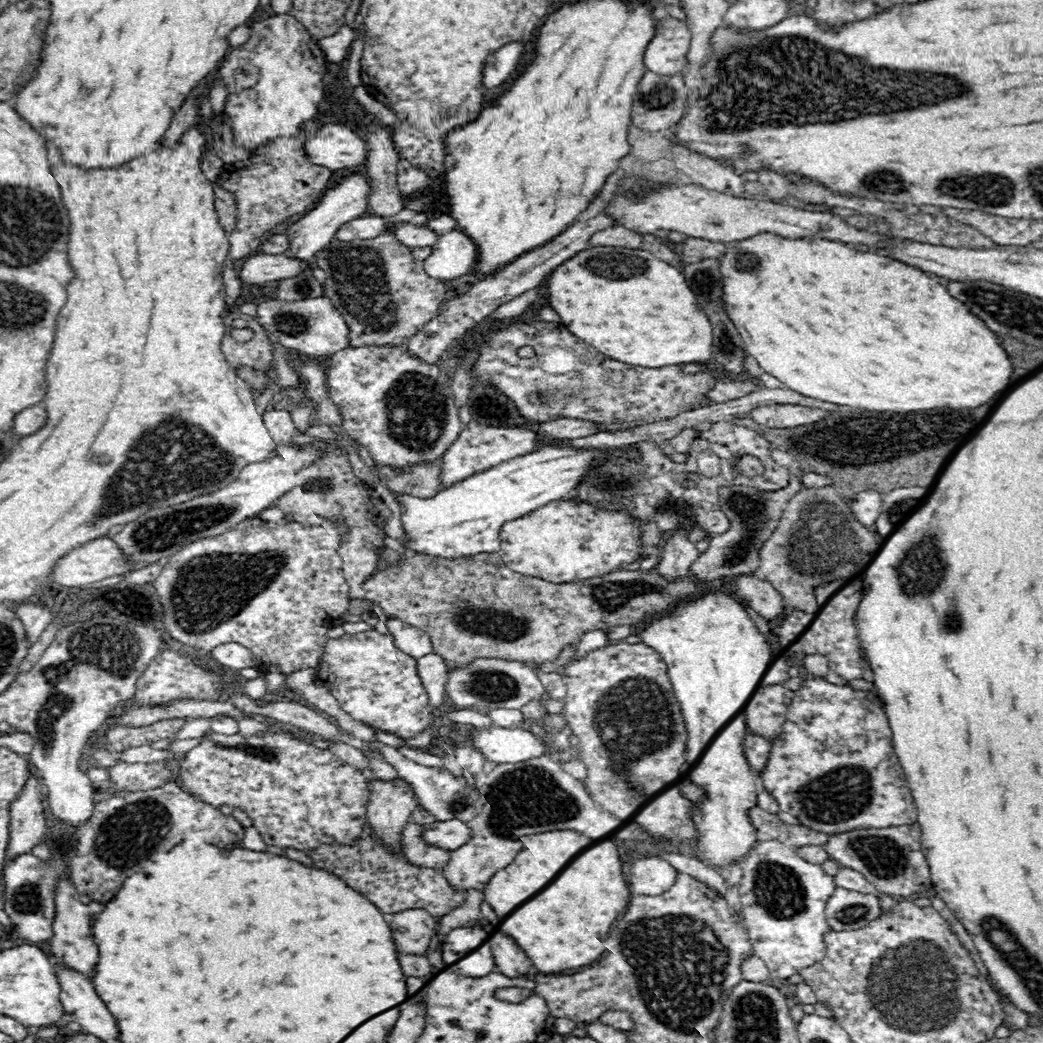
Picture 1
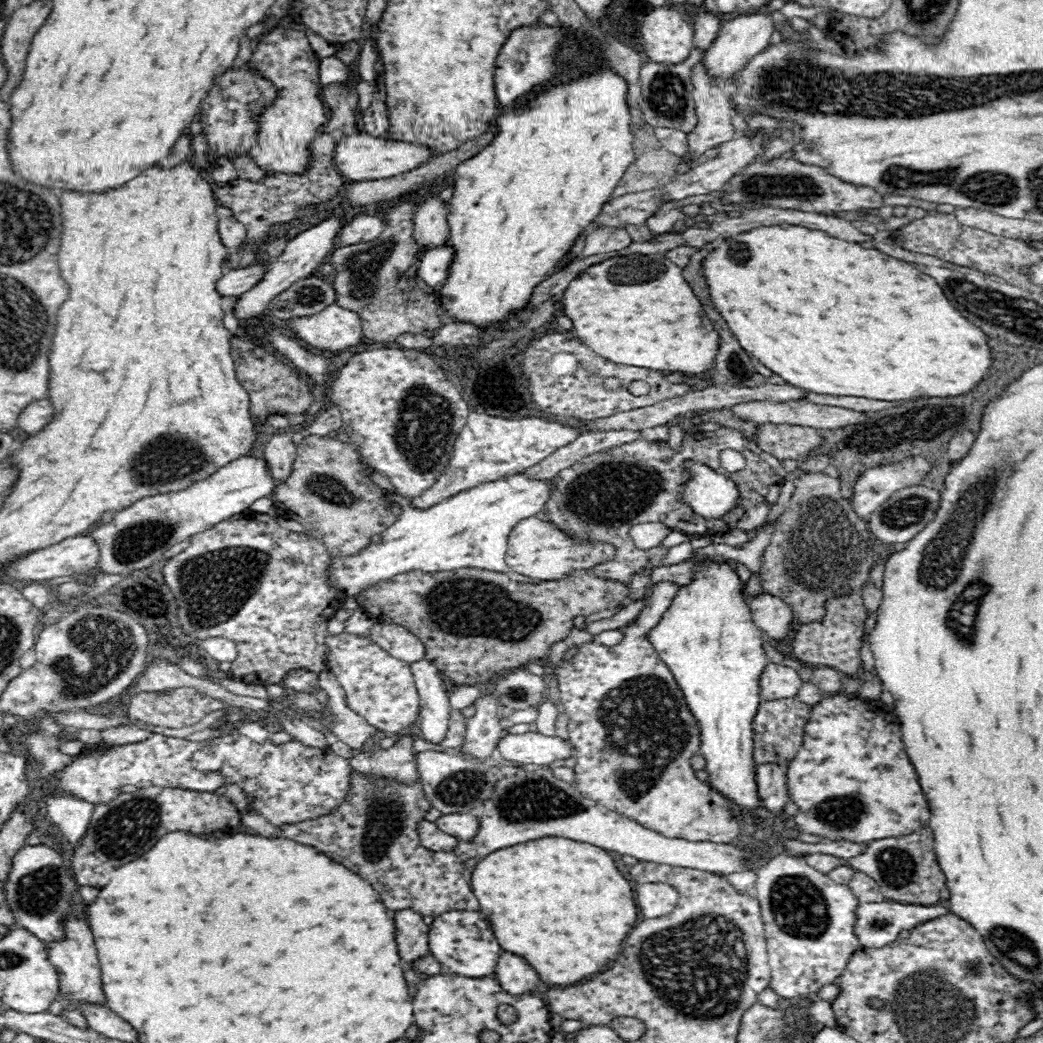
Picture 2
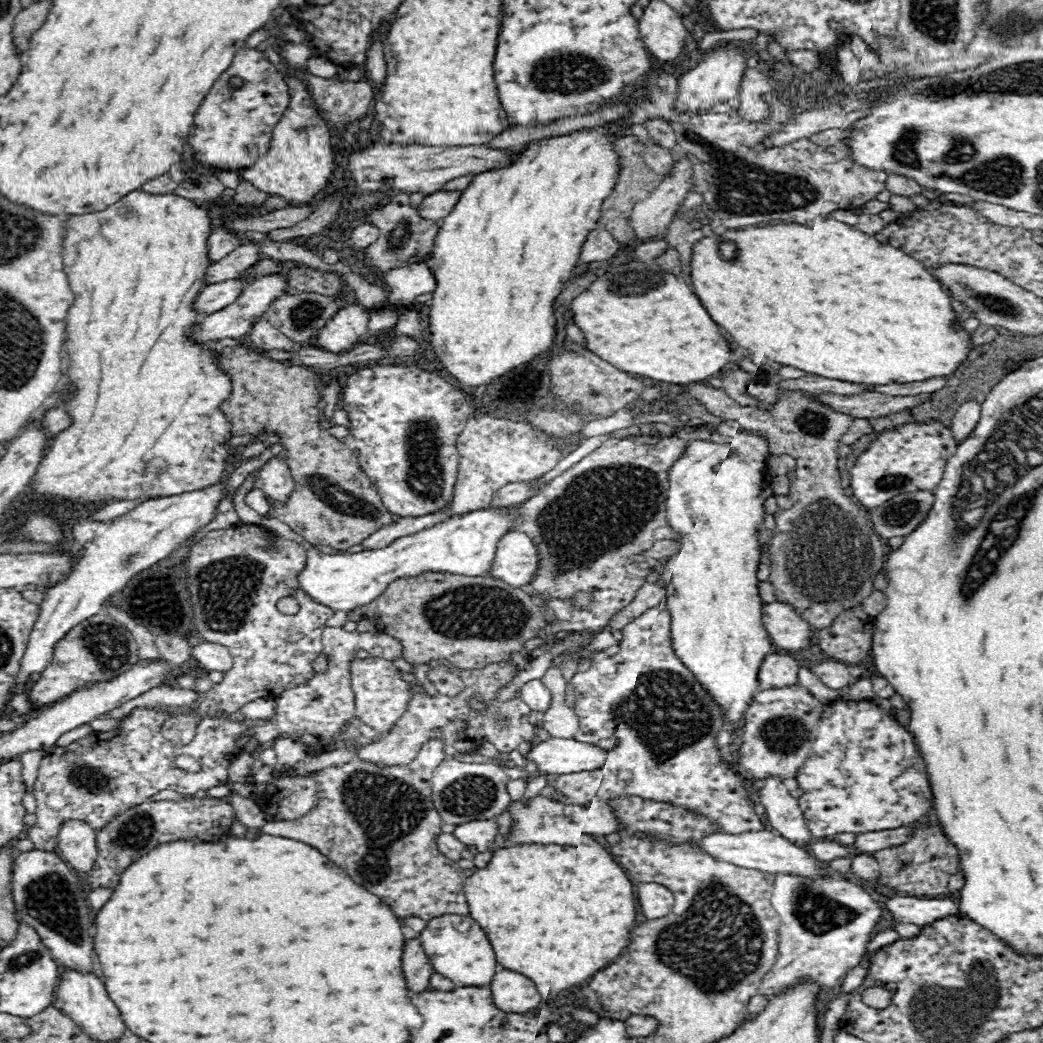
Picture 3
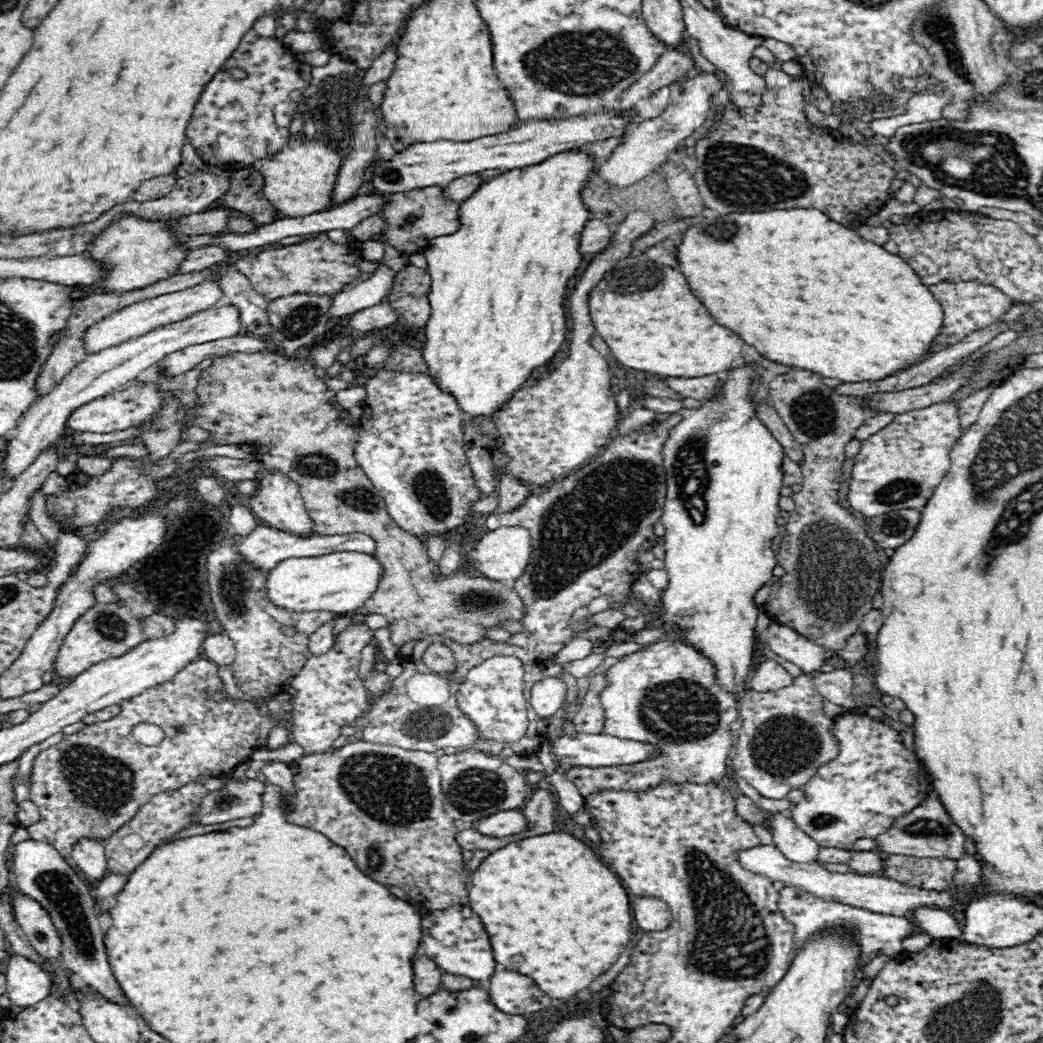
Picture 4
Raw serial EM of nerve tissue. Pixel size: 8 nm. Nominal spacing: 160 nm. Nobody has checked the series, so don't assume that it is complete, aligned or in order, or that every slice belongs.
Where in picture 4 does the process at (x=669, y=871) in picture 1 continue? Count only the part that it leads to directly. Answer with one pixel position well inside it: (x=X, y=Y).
(x=652, y=914)

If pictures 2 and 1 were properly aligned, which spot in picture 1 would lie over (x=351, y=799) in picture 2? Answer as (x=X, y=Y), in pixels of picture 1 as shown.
(x=358, y=808)

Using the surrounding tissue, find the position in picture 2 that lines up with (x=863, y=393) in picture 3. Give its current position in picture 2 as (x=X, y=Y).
(x=861, y=400)

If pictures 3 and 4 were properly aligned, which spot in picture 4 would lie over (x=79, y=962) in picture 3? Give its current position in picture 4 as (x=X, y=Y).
(x=81, y=955)

